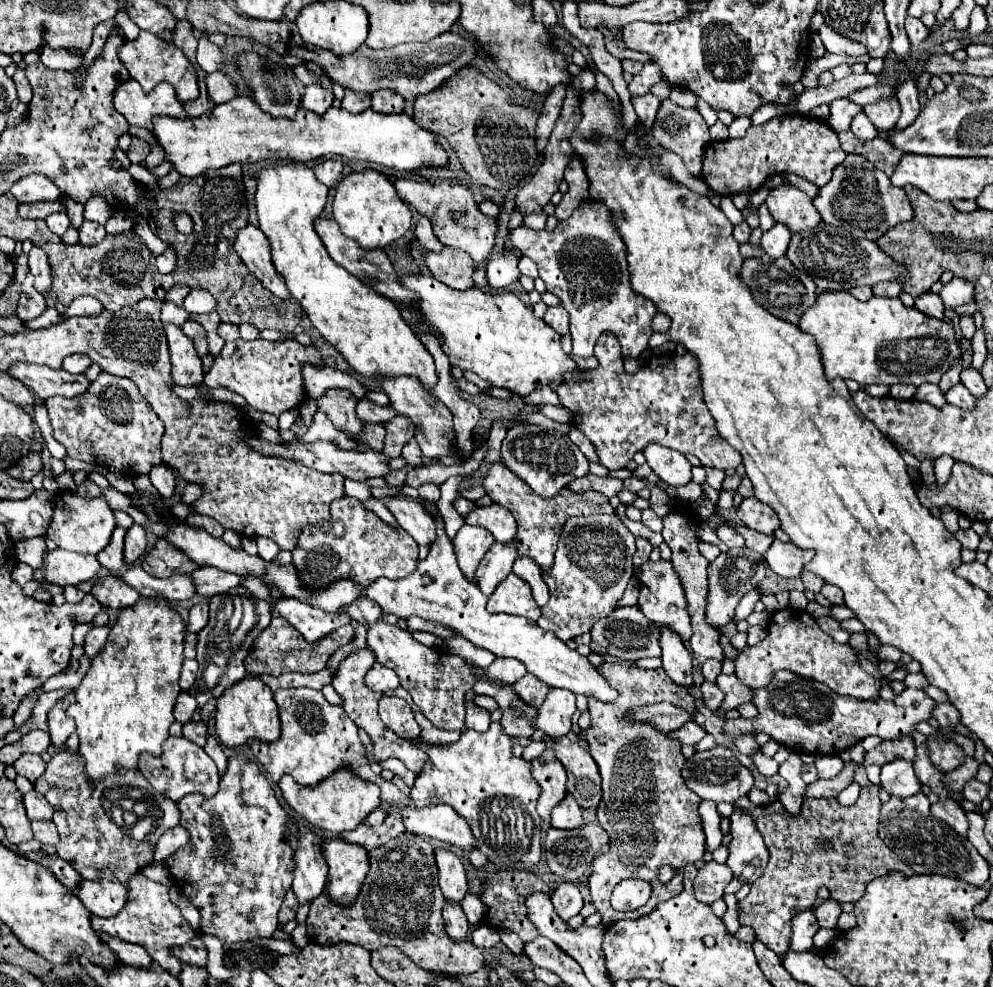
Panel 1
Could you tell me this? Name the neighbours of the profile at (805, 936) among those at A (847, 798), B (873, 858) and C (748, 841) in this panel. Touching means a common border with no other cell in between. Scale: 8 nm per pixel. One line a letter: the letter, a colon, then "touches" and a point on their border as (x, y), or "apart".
A: apart
B: touches (791, 924)
C: apart

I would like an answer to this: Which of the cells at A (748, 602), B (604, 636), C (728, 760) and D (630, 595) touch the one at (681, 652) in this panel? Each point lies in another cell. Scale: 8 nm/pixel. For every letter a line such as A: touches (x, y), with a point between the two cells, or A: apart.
A: apart
B: touches (658, 640)
C: apart
D: apart

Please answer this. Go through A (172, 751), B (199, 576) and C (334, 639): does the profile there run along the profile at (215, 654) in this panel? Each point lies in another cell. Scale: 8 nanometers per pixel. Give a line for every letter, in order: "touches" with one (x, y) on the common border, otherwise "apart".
A: apart
B: touches (224, 591)
C: touches (252, 645)

